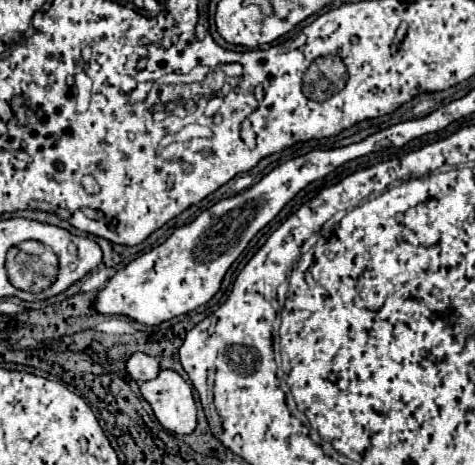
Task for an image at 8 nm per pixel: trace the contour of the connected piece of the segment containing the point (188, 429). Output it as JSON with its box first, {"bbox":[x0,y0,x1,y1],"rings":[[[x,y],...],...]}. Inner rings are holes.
{"bbox":[141,370,197,434],"rings":[[[161,370],[155,380],[141,384],[143,398],[151,404],[159,424],[175,434],[191,434],[197,428],[197,404],[191,384],[175,370]]]}

